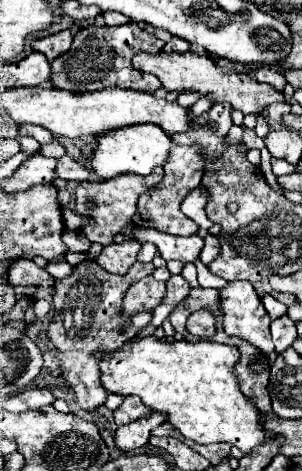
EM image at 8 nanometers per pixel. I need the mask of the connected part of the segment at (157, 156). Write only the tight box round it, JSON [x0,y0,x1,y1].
[90,124,172,180]

